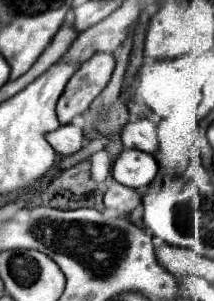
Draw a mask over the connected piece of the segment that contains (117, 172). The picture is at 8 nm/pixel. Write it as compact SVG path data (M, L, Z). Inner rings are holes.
M123 150L113 164L113 178L129 188L145 188L157 176L157 162L141 150Z

